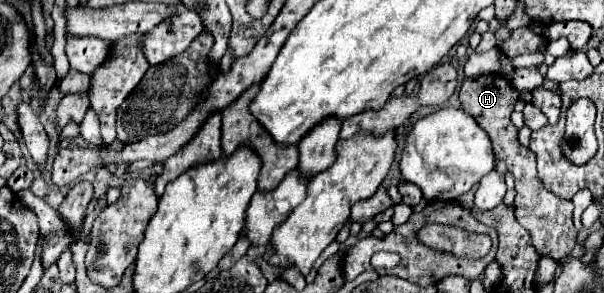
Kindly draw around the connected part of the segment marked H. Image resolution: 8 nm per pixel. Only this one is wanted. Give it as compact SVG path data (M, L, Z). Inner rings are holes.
M497 73L465 77L461 91L459 91L463 111L473 115L477 119L477 123L489 133L493 147L495 147L497 161L505 161L507 169L515 177L515 191L517 191L515 219L521 223L523 229L529 231L531 243L541 257L551 257L555 261L563 261L565 257L569 257L569 253L575 245L575 239L577 239L577 229L573 227L573 203L549 193L541 185L541 181L537 177L537 169L535 169L533 151L519 143L517 127L511 123L511 113L513 113L517 97L519 97L519 93L511 87L511 81Z

